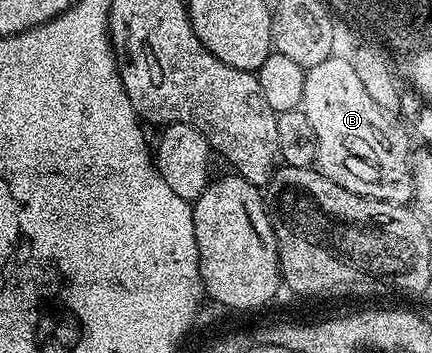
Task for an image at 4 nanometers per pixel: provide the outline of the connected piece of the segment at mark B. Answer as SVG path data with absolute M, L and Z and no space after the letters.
M334 55L323 59L323 63L315 63L315 67L305 70L303 97L300 109L307 115L317 140L316 168L331 179L331 183L339 183L347 191L367 199L379 199L383 203L409 205L413 201L413 171L411 168L411 152L409 153L409 137L405 129L393 118L390 110L379 107L371 95L367 95L367 87L355 75L355 67L348 56Z

